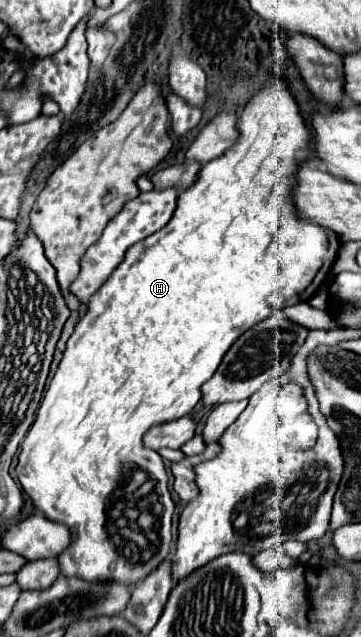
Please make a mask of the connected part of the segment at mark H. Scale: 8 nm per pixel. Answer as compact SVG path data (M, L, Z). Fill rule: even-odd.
M276 75L274 81L268 81L248 101L248 105L240 113L236 129L238 129L236 143L224 155L202 165L196 181L188 189L180 191L178 207L176 207L172 219L166 223L166 227L162 227L158 233L138 241L136 245L132 245L126 251L124 261L114 269L114 273L106 279L106 283L90 297L86 313L76 323L74 333L66 343L66 351L58 365L58 371L56 371L54 379L50 381L50 387L48 387L44 399L40 401L36 421L32 423L26 439L22 441L16 475L18 475L18 481L24 489L24 493L34 501L38 511L42 511L52 521L68 525L68 529L72 533L72 545L68 547L68 551L64 551L58 557L62 575L66 575L66 577L80 577L86 581L116 579L116 581L124 581L124 583L132 585L134 581L138 581L140 577L144 577L152 569L156 569L156 565L160 565L160 561L164 561L168 557L170 547L172 547L170 519L174 513L174 503L168 493L168 477L164 471L164 461L158 455L158 451L152 451L142 445L144 433L152 425L174 421L178 417L188 415L202 397L200 387L214 375L224 353L232 347L232 343L242 333L246 333L250 327L254 327L256 323L270 317L274 311L282 311L288 305L300 303L302 293L310 287L310 283L314 281L318 271L324 265L330 265L330 261L334 261L334 257L338 253L336 233L332 237L328 229L324 229L316 223L298 221L298 217L296 217L296 209L292 203L292 191L296 185L294 173L298 169L296 153L304 151L308 147L311 133L298 109L296 99L292 97L292 93L288 89L284 75Z

